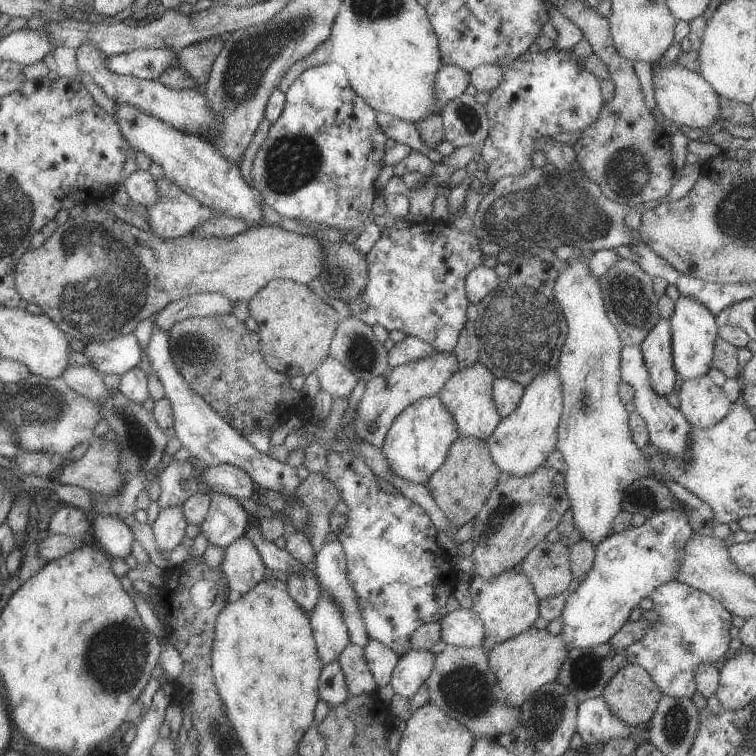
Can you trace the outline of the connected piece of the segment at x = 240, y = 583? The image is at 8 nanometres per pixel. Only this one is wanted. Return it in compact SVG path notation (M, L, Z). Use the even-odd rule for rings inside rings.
M243 535L223 549L219 570L226 578L229 589L245 594L264 577L266 566L253 543Z

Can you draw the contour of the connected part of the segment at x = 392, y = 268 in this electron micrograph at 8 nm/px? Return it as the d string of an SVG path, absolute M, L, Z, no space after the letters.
M427 221L410 223L401 229L385 229L379 239L364 255L367 263L367 278L364 291L354 299L347 299L350 316L367 326L379 324L388 332L400 330L405 336L416 336L430 344L435 351L452 353L457 337L465 324L465 308L469 304L464 287L465 275L484 260L477 237L470 232L461 232L449 222Z

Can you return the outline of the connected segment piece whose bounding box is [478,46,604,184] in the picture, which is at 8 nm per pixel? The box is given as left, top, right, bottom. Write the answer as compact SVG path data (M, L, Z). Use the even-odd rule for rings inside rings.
M553 46L546 51L527 50L513 62L500 67L502 77L489 93L484 105L489 121L488 135L478 150L480 158L487 164L486 182L492 184L507 175L519 177L531 168L531 154L535 152L538 138L563 138L565 134L579 132L597 120L604 105L599 91L600 80L595 78L578 58L572 50L557 49Z

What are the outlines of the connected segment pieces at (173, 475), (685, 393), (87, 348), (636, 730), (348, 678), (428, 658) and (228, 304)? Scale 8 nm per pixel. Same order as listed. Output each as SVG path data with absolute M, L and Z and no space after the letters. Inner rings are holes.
M167 461L158 475L160 488L156 503L161 509L181 505L188 496L197 491L197 480L189 461Z
M706 374L677 384L678 409L691 427L709 428L717 424L732 403L721 387Z
M133 333L108 341L84 343L81 353L87 358L88 364L101 375L122 375L127 369L137 367L141 359L145 358Z
M602 696L591 697L582 700L576 708L576 732L582 738L585 744L597 744L601 742L602 746L611 739L631 739L636 745L640 745L644 741L648 741L647 730L641 728L640 725L630 727L628 724L618 719L607 706Z
M348 644L341 654L338 654L337 661L350 695L368 695L376 692L377 686L363 658L363 649L360 646Z
M411 649L401 655L390 676L394 692L410 699L433 670L434 658L433 653L423 649Z
M199 293L170 302L155 314L152 326L169 332L177 321L189 317L206 317L218 314L229 314L234 302L217 293Z

